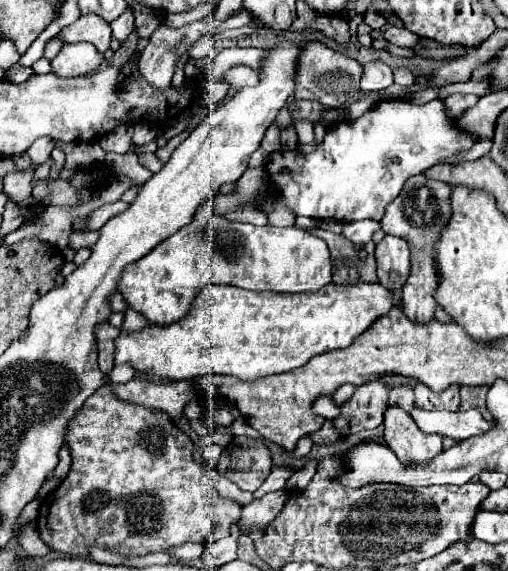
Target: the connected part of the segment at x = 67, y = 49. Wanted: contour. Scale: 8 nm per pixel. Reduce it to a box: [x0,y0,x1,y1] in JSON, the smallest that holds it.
[51,42,103,78]

